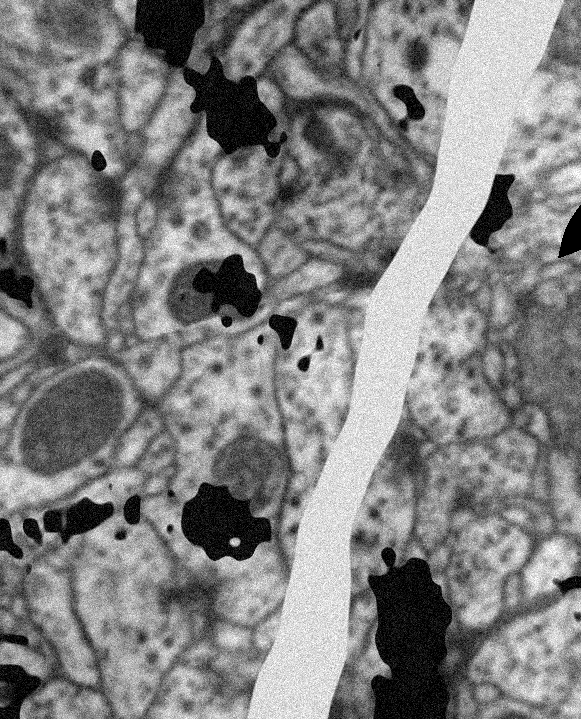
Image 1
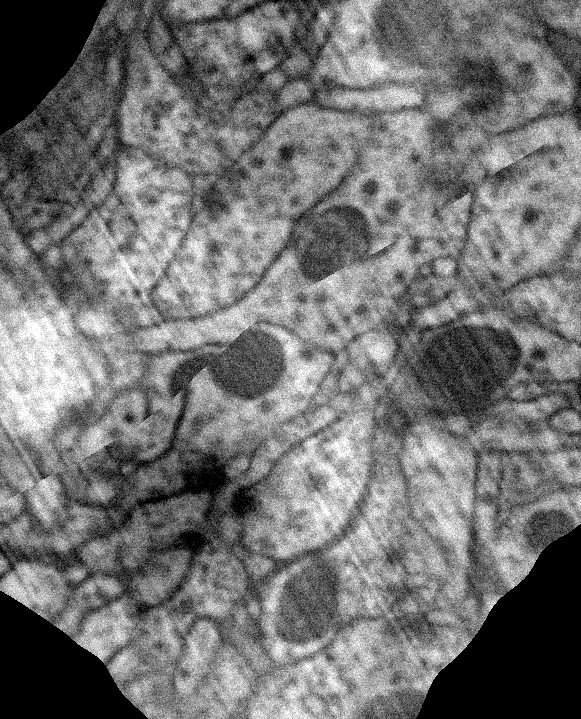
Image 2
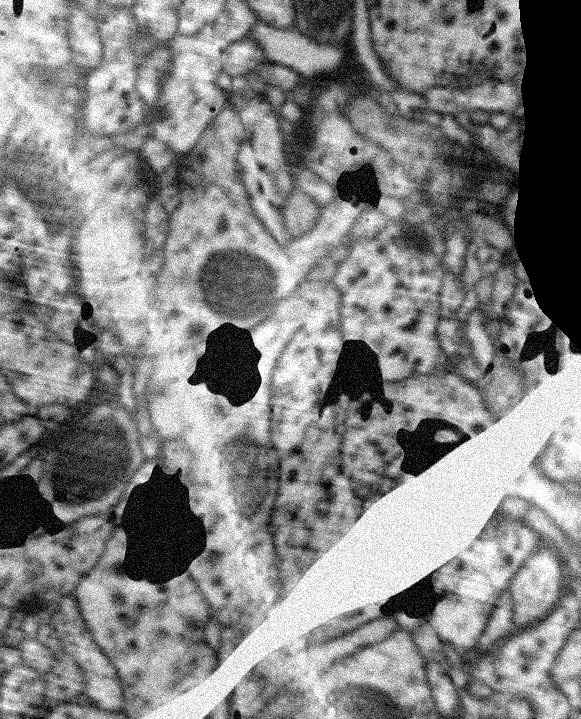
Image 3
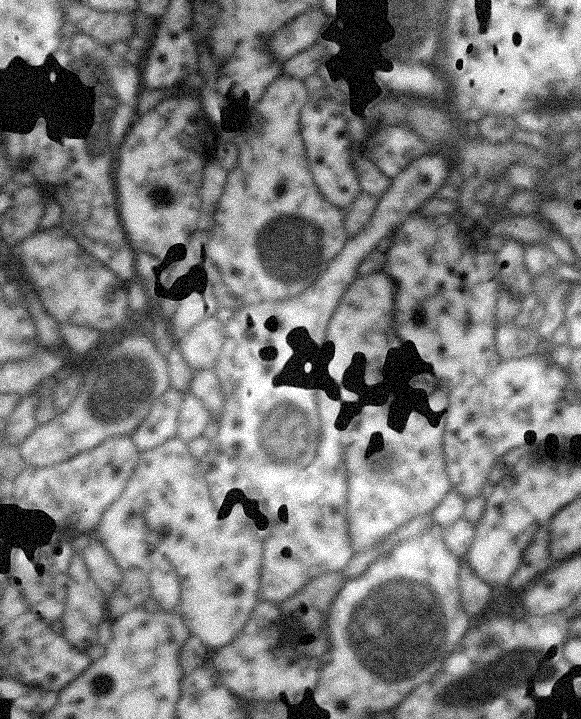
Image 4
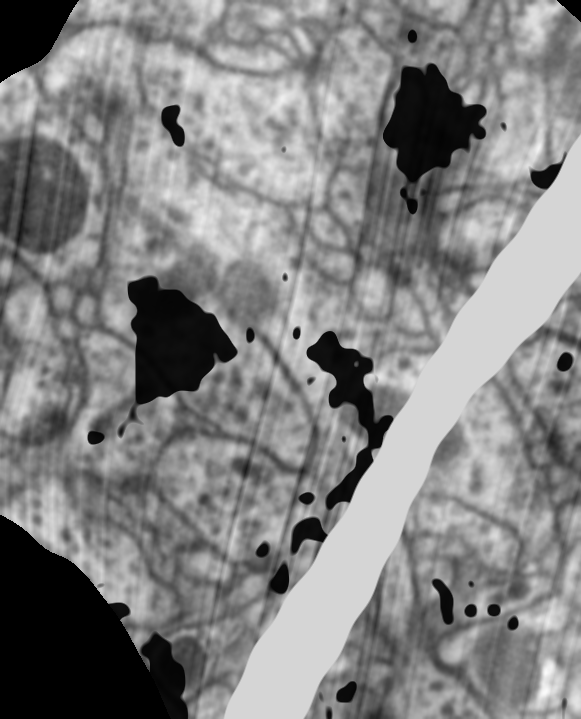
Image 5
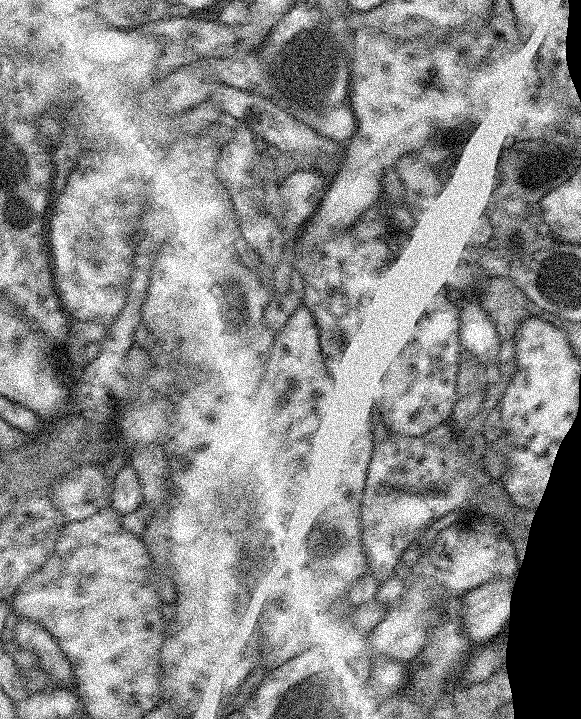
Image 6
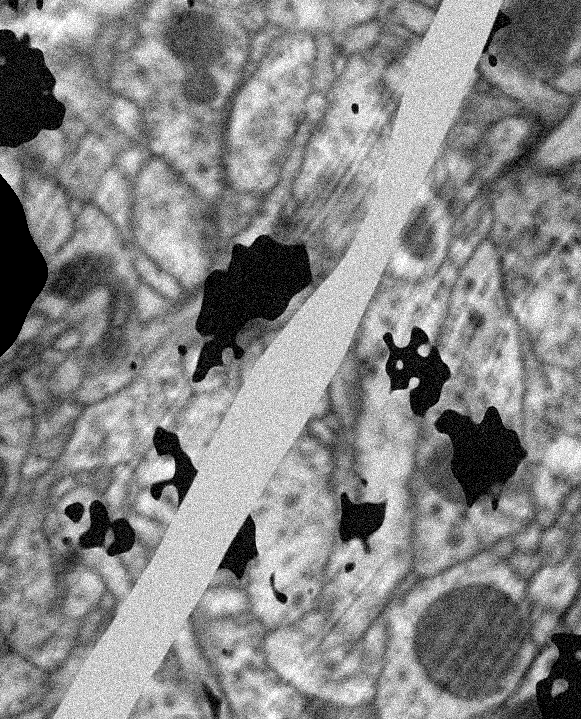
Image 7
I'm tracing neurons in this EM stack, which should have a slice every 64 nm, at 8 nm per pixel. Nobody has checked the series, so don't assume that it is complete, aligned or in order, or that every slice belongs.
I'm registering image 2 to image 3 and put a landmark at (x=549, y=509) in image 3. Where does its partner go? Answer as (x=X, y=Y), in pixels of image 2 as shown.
(x=143, y=32)

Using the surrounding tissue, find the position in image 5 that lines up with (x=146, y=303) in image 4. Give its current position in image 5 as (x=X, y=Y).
(x=438, y=274)

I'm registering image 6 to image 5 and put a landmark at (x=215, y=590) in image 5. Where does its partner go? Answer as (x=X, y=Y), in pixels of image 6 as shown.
(x=487, y=302)

